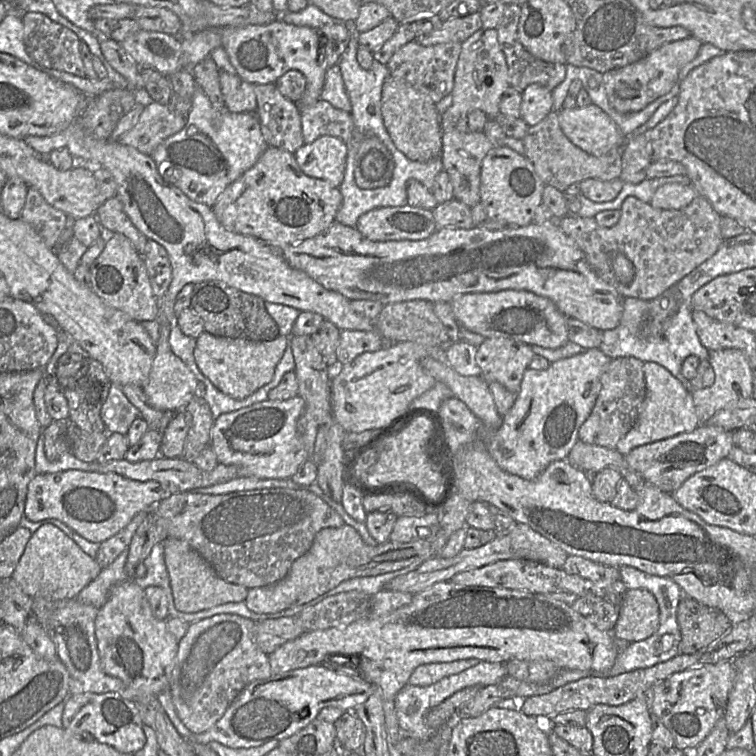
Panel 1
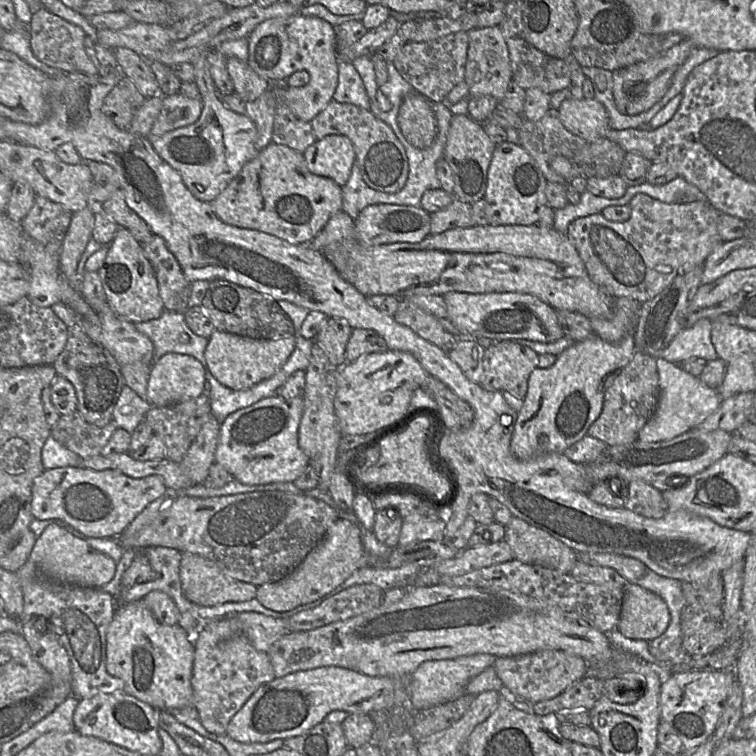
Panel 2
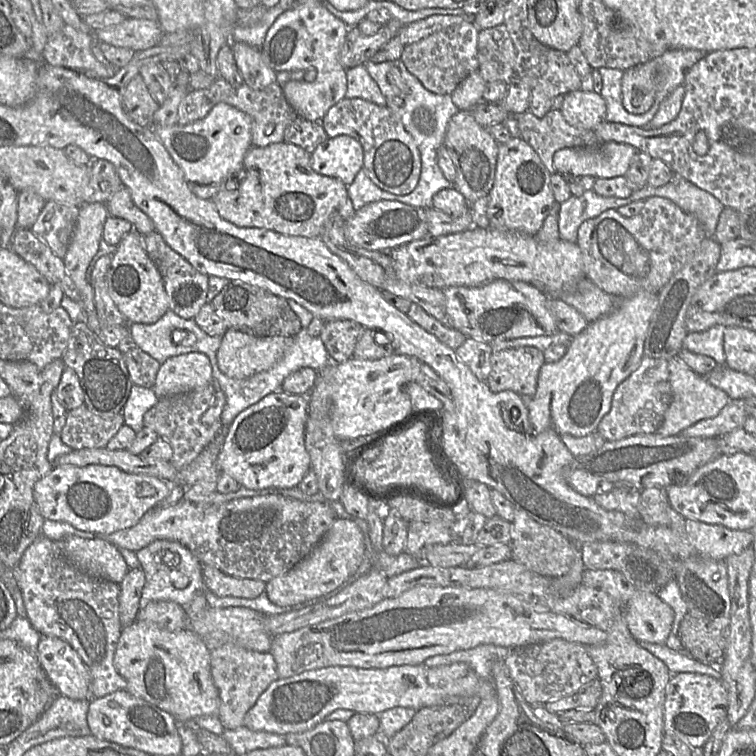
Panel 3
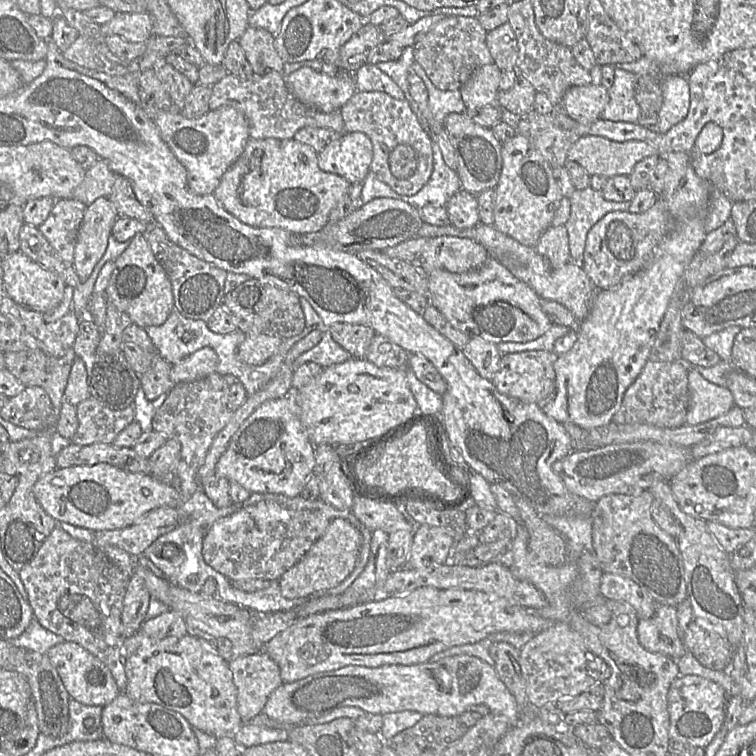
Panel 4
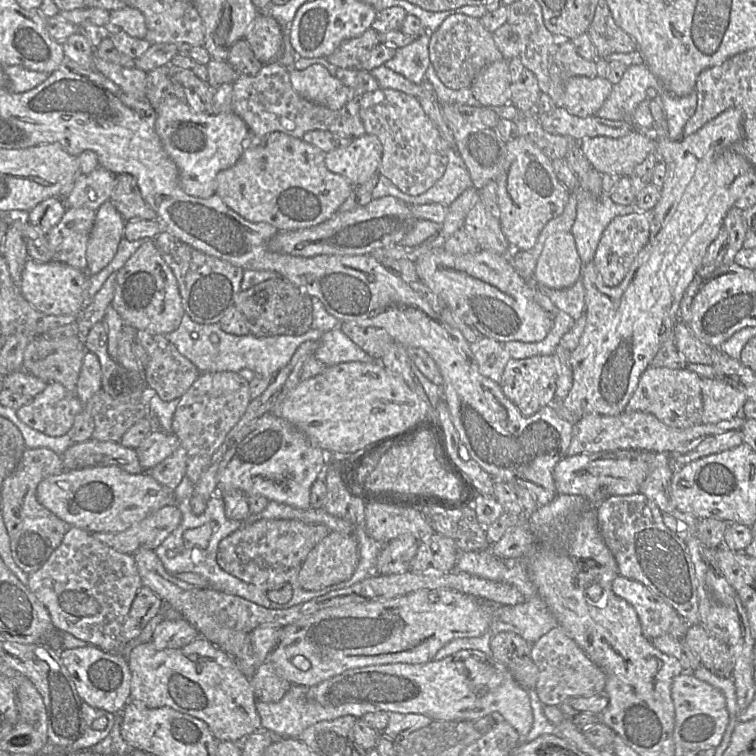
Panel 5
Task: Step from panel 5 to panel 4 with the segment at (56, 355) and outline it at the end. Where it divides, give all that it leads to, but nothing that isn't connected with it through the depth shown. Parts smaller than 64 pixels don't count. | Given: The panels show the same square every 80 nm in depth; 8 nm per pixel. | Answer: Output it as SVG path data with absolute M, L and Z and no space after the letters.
M73 348L62 357L53 357L41 350L24 350L18 352L8 352L4 354L5 369L13 374L26 387L41 387L49 395L54 414L56 415L56 424L62 403L67 402L64 396L65 388L68 383L72 366L77 359Z

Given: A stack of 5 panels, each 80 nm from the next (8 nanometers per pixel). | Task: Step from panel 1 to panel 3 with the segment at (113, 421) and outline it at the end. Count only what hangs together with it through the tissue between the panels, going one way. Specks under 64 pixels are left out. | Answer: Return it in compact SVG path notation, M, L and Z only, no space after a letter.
M133 385L128 400L122 410L124 425L131 427L136 433L141 431L145 427L144 415L159 400L152 388Z

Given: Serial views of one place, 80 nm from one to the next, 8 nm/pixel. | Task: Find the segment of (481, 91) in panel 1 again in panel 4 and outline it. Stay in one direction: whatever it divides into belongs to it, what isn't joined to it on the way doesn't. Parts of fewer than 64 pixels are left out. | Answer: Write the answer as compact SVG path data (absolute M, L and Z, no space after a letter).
M508 22L487 32L486 45L493 63L502 73L516 69L518 44L515 33Z

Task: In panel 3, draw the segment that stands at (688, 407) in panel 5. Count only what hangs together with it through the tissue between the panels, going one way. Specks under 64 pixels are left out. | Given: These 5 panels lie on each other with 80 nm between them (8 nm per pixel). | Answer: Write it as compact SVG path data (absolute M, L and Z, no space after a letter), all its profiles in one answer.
M644 356L639 367L616 388L609 412L596 432L606 441L616 441L639 434L655 434L672 401L668 360Z

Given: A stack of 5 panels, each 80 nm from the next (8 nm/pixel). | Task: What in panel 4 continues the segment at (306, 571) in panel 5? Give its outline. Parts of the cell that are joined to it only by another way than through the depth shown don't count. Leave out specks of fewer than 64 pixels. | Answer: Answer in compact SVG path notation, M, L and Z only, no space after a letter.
M343 518L331 519L328 529L324 535L311 547L305 556L292 568L287 570L279 579L279 587L283 597L296 599L307 597L316 592L330 589L341 584L356 568L360 558L363 537L360 531L348 520Z

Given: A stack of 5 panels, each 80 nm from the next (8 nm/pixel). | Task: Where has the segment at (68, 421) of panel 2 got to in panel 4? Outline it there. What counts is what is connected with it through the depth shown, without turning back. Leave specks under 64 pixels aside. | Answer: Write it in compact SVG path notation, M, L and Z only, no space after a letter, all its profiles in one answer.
M93 398L76 406L79 422L70 440L75 445L112 444L115 438L135 421L134 402L123 410L111 410Z

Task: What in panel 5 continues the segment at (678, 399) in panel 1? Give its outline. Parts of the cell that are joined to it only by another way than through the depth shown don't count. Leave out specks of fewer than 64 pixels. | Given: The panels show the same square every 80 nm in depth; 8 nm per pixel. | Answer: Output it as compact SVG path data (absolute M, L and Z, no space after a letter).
M702 378L701 424L717 423L741 415L746 396L718 378Z

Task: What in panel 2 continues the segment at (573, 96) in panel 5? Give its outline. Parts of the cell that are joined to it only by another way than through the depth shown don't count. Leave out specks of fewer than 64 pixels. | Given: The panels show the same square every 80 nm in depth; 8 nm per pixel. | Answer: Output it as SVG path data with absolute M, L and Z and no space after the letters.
M569 96L558 111L565 128L588 141L605 137L610 128L606 108L594 98L577 99Z

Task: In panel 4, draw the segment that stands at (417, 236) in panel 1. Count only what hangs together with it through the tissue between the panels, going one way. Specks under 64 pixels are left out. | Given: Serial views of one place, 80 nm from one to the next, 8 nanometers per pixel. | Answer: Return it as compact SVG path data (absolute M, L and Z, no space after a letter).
M386 197L376 198L363 204L336 223L327 223L317 232L300 235L296 241L301 245L328 246L350 253L362 250L384 251L416 237L422 224L419 210L407 202Z

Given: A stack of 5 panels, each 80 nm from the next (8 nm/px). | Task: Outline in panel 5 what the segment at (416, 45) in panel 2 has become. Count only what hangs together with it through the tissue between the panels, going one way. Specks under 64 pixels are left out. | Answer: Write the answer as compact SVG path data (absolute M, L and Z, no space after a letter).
M453 14L447 17L438 29L427 33L430 35L428 46L430 65L434 68L440 81L447 88L453 90L470 87L480 71L482 71L487 65L503 58L494 42L492 33L487 31L481 21L474 17L464 14Z

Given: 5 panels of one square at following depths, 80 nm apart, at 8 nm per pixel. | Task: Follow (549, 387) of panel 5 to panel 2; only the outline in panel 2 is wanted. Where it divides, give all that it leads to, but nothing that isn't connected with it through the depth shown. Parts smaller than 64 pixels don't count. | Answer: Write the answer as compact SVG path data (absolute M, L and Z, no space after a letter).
M514 340L492 341L483 354L483 374L480 384L487 390L507 390L517 397L524 398L527 393L528 378L537 366L538 353Z

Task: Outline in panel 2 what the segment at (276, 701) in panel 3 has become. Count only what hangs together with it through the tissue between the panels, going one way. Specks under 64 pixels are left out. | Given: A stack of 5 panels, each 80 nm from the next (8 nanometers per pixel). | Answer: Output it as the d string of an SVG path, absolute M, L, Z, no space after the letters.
M323 666L275 677L262 684L232 717L225 733L234 740L244 743L284 740L307 732L324 721L326 715L333 710L370 714L376 710L392 711L397 708L407 708L407 706L409 706L408 679L402 680L388 676L373 677L344 667Z

